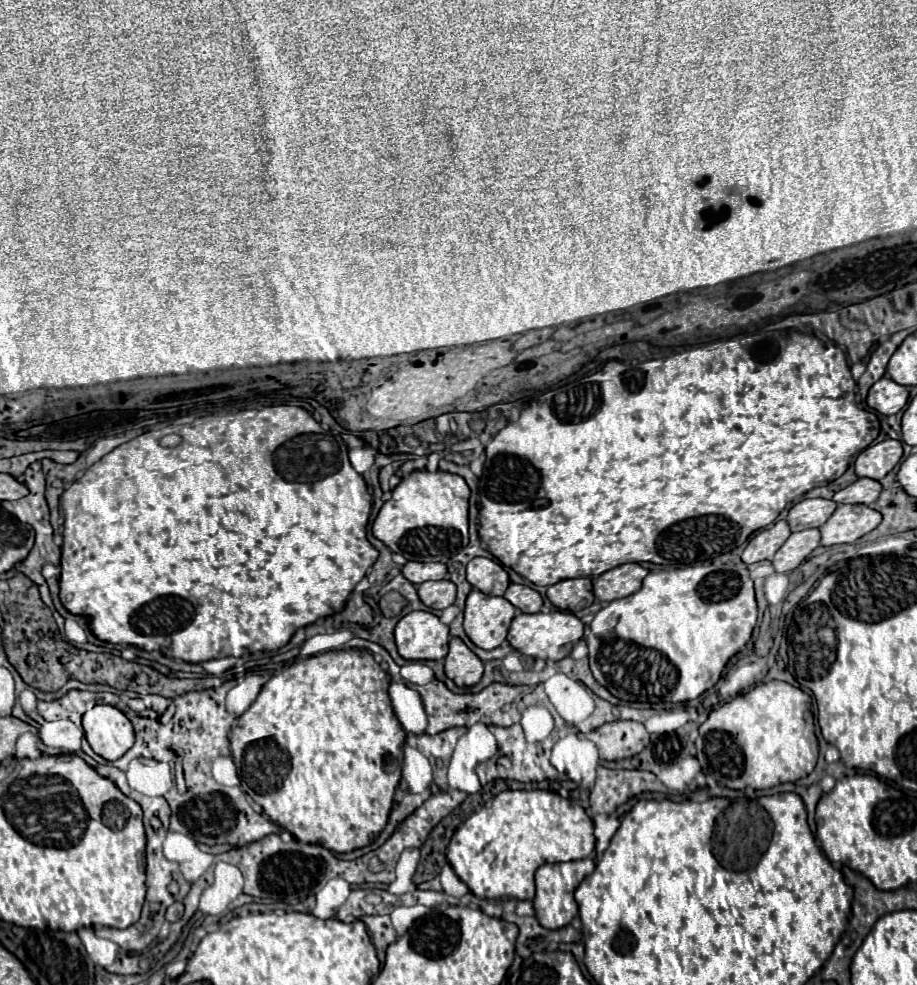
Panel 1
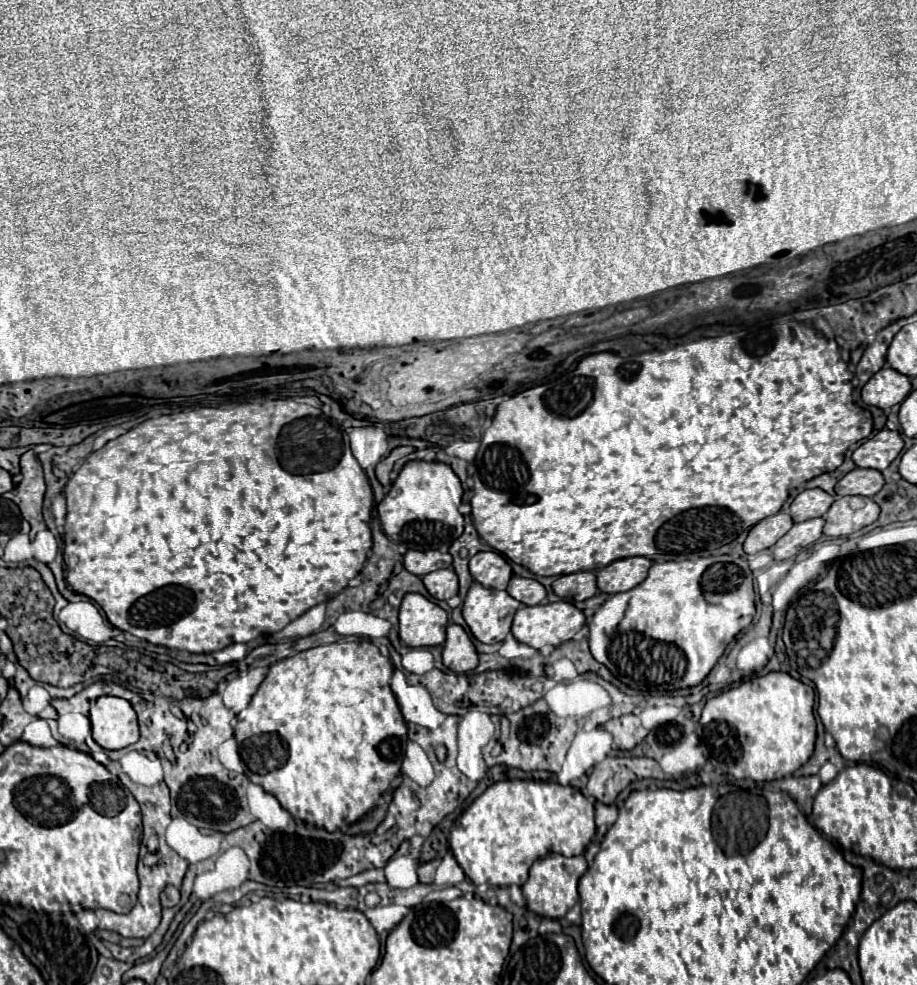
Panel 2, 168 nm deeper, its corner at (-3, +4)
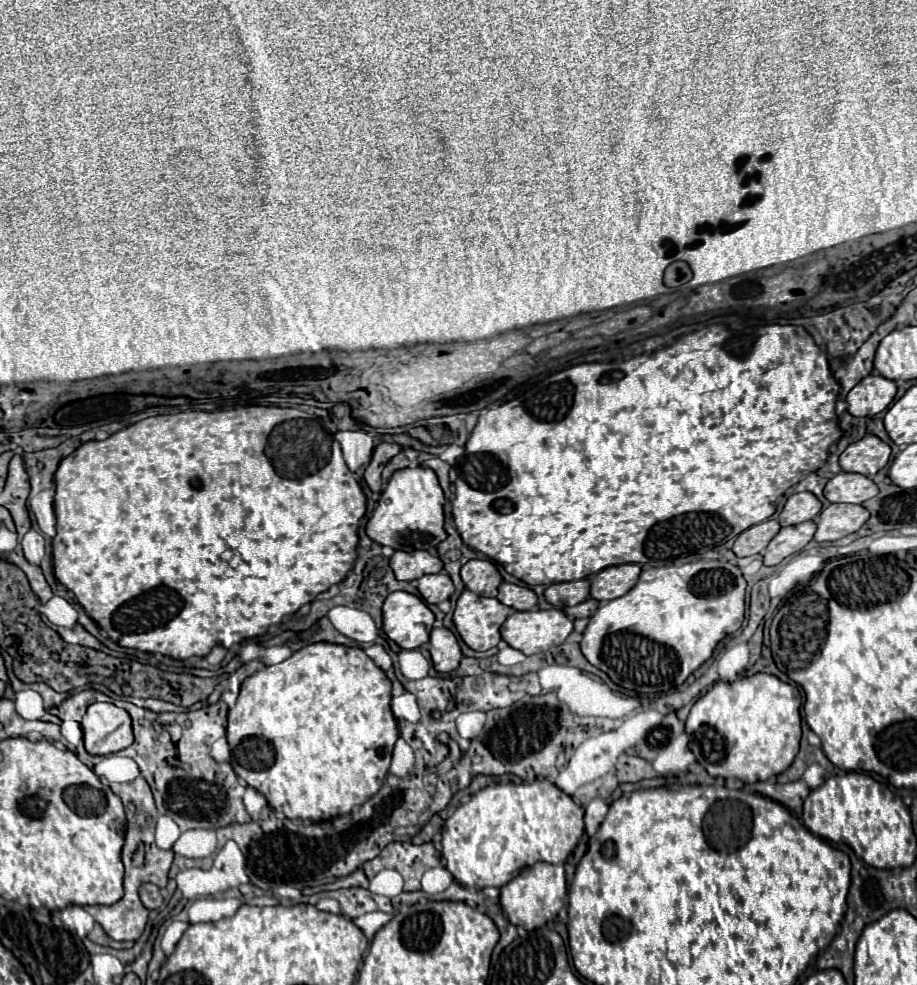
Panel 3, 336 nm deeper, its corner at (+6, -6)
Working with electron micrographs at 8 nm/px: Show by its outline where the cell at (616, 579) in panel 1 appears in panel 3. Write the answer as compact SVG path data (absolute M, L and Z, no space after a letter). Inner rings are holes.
M620 564L620 566L610 566L600 570L590 578L590 596L594 600L614 600L624 596L640 576L640 566L638 564Z

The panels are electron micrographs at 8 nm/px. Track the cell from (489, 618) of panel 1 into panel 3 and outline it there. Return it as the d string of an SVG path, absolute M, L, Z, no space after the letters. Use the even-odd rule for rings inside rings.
M464 590L456 602L454 624L460 638L472 650L488 650L500 642L500 626L510 614L514 614L514 610L502 606L496 598Z

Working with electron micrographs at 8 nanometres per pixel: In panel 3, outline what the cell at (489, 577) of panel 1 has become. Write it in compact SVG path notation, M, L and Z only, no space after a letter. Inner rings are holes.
M476 558L476 560L468 560L462 566L462 580L468 590L472 590L480 596L496 596L502 576L500 576L498 568L494 566L494 562Z

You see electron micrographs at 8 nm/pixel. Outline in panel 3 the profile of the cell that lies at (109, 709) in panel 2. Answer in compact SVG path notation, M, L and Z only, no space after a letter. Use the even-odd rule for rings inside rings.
M90 704L82 718L82 730L88 754L120 752L134 742L130 714L114 704Z

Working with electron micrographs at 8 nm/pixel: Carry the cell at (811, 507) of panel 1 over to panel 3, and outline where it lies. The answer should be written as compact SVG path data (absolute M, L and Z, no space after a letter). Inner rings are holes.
M798 492L786 500L778 516L778 522L780 526L794 526L794 524L812 520L820 510L822 510L822 504L812 492Z

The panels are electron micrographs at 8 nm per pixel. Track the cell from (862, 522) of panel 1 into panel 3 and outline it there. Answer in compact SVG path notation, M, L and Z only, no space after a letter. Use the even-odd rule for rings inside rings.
M830 504L816 516L818 530L814 534L814 540L834 542L838 538L844 538L860 530L868 516L868 510L860 504Z

